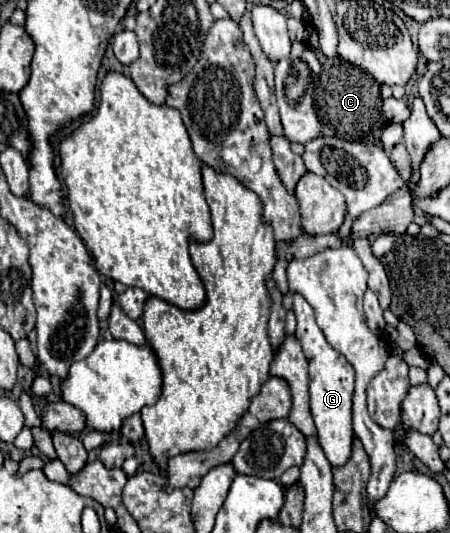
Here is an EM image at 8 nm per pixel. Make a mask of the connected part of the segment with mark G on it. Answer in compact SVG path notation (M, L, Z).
M295 294L293 312L297 316L297 330L295 338L301 342L303 352L309 362L309 398L311 398L311 416L317 426L319 444L331 462L331 466L347 464L353 448L353 390L355 390L355 372L353 366L341 356L323 336L321 328L315 322L313 308L307 304L307 300L301 294Z

